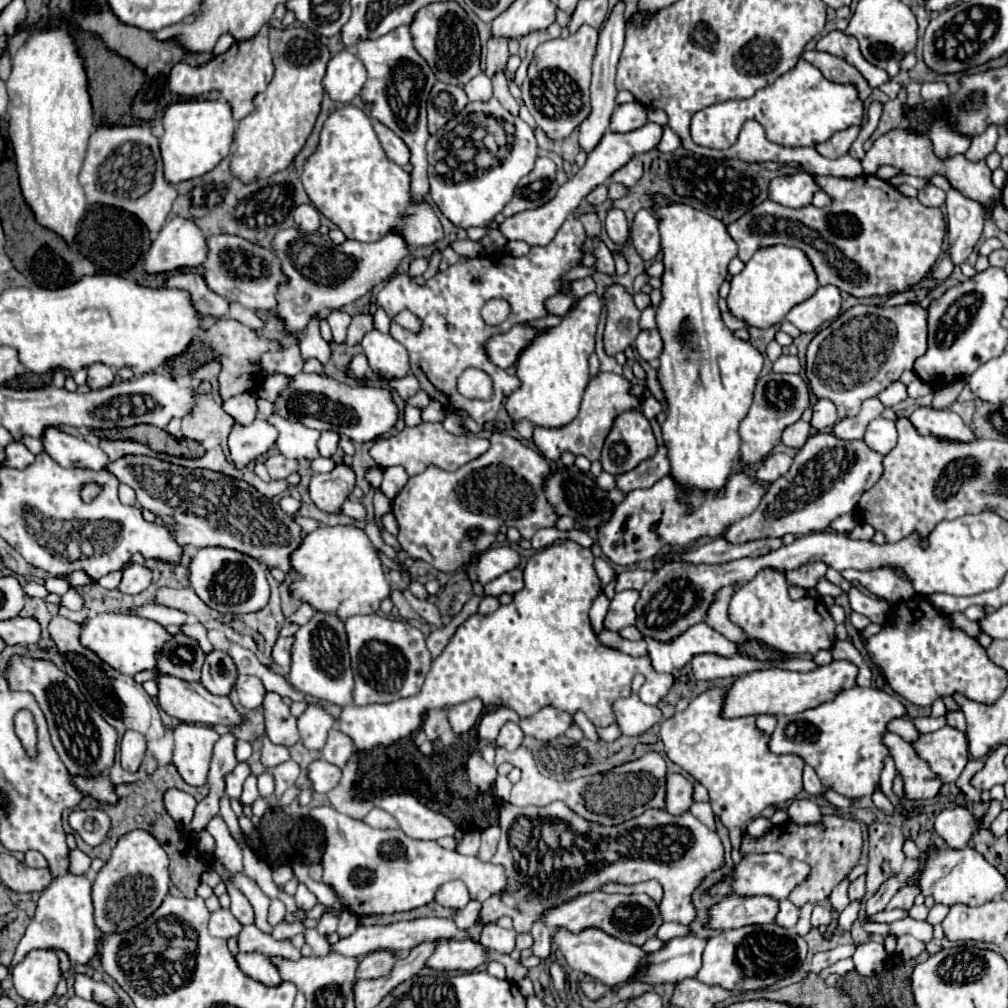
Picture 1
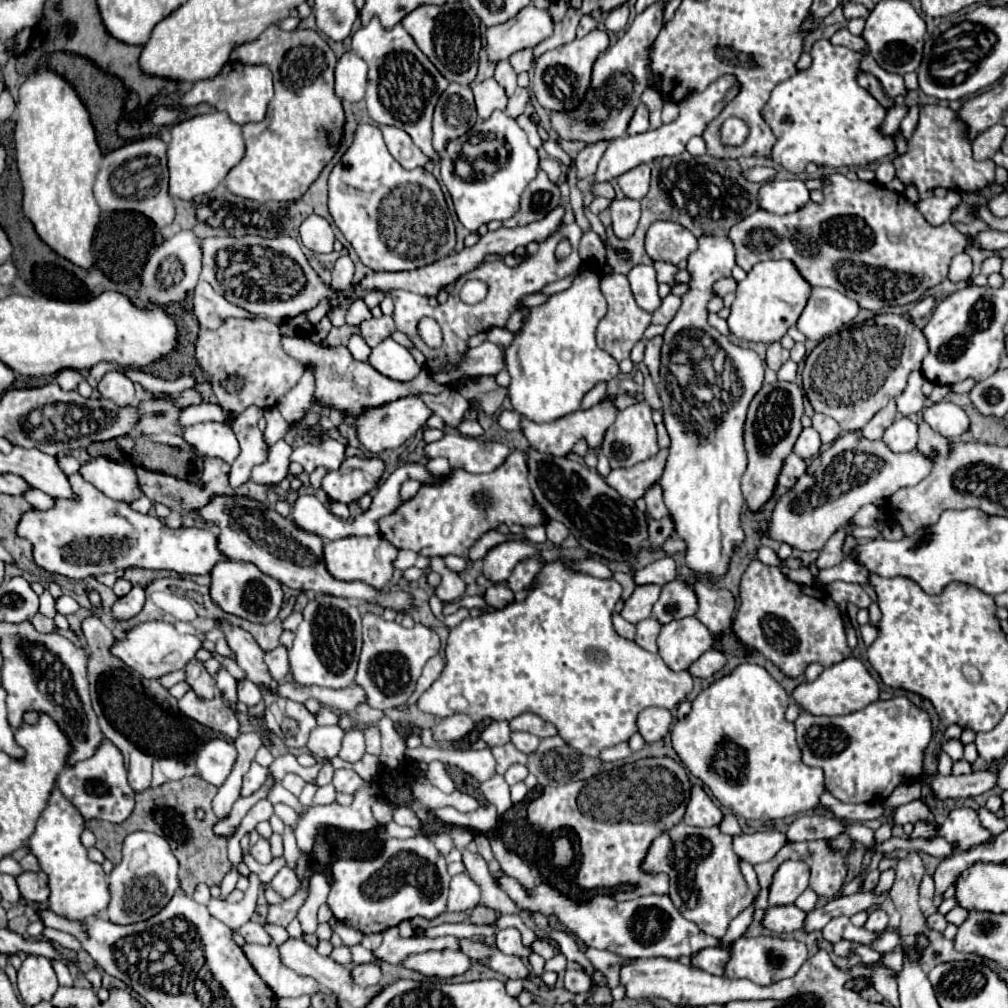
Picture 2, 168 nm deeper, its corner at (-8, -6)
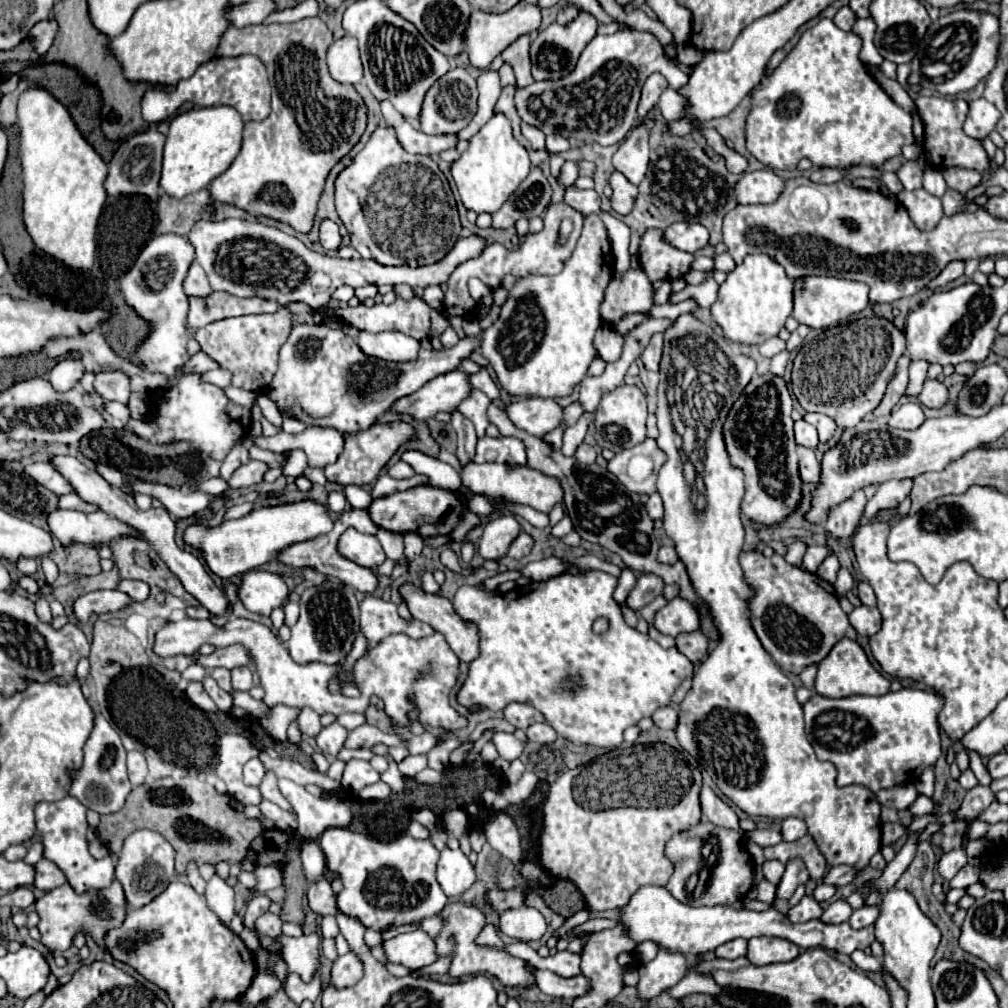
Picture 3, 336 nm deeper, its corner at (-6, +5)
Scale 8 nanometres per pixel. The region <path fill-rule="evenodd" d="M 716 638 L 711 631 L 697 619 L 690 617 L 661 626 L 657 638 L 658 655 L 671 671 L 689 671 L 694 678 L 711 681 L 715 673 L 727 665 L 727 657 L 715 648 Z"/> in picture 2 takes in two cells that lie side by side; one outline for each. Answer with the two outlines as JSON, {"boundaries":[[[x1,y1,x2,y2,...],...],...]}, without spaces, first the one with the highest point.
{"boundaries":[[[690,617,661,626,658,655,671,671,687,671,703,653,715,648,716,638,697,619]],[[717,648,703,653,697,661,694,661,688,671,694,678,698,677,711,681,715,673,721,671,727,665,727,657]]]}

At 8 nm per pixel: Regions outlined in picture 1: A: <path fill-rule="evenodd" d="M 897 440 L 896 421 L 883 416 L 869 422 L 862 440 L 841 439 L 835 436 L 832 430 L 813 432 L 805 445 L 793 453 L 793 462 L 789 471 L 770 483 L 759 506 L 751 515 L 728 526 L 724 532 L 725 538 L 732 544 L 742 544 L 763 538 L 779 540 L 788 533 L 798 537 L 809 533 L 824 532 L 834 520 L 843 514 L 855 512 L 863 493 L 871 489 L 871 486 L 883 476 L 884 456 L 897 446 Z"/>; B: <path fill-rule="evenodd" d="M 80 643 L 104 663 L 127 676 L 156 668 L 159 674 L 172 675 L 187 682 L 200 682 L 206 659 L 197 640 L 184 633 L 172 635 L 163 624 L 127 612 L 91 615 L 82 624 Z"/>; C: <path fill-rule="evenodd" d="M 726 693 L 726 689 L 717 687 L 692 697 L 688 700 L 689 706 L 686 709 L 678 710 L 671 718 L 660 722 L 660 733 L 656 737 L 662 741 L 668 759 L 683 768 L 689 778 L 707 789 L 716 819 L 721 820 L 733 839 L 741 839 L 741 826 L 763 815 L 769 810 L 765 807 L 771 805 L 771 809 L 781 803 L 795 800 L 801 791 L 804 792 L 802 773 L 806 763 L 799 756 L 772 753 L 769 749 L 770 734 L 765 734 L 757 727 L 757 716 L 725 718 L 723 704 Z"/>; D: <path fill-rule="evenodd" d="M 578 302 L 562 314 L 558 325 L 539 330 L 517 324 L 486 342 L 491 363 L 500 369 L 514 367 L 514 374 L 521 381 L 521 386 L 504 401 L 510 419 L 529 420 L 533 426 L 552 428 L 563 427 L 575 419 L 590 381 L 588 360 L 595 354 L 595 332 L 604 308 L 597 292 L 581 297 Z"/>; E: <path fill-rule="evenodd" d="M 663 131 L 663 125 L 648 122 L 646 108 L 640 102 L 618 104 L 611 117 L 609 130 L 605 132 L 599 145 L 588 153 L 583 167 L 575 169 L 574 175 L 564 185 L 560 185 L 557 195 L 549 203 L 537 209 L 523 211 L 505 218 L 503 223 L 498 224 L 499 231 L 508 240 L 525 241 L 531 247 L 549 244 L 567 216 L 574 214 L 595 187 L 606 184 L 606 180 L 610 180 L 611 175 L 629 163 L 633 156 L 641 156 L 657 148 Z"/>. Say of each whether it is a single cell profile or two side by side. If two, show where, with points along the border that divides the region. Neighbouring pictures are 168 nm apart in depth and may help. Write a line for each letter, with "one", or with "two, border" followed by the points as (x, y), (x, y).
A: two, border (861, 440), (873, 449), (884, 455)
B: two, border (173, 635), (165, 643), (156, 658), (156, 667)
C: one
D: two, border (542, 330), (518, 354), (514, 366)
E: two, border (647, 123), (626, 132), (609, 130)

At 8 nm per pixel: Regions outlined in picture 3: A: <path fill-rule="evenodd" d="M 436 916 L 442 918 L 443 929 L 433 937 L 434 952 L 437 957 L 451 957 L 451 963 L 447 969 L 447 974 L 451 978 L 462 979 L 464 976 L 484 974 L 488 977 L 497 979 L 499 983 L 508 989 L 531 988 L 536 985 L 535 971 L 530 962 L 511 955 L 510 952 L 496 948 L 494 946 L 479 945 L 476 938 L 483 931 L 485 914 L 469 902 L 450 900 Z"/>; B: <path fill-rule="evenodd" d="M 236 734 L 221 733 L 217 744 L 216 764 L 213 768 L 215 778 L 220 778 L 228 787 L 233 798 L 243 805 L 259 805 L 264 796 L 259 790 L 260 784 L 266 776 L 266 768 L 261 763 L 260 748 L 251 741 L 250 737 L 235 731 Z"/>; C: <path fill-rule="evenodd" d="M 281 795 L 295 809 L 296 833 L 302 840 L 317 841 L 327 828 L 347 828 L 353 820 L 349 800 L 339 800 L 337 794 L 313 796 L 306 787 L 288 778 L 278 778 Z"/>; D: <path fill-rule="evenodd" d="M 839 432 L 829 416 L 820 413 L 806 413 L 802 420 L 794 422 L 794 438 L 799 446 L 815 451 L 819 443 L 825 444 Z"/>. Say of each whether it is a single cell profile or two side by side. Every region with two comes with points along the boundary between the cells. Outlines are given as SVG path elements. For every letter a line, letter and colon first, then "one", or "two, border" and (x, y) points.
A: one
B: two, border (257, 757), (253, 757), (243, 766), (243, 781), (248, 785), (257, 787)
C: one
D: two, border (802, 420), (804, 419), (816, 429), (817, 438), (820, 442)

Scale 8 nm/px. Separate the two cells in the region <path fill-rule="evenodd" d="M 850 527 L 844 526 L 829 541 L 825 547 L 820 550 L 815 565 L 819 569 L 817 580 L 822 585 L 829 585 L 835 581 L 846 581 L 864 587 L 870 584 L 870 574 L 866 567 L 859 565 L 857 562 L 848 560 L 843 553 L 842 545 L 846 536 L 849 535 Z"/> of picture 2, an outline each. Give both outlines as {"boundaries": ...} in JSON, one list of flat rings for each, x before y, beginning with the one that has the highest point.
{"boundaries":[[[844,526,829,541,827,541,825,547,820,550,817,560,815,560,815,565,819,570,827,570,830,567,835,567,839,565,843,559,846,559,846,554,843,553,842,545,846,536,849,535,850,527]],[[846,557,835,567,819,570,817,580,825,586,840,580,867,587,870,584,870,574,866,567,859,565,857,562,852,562]]]}

